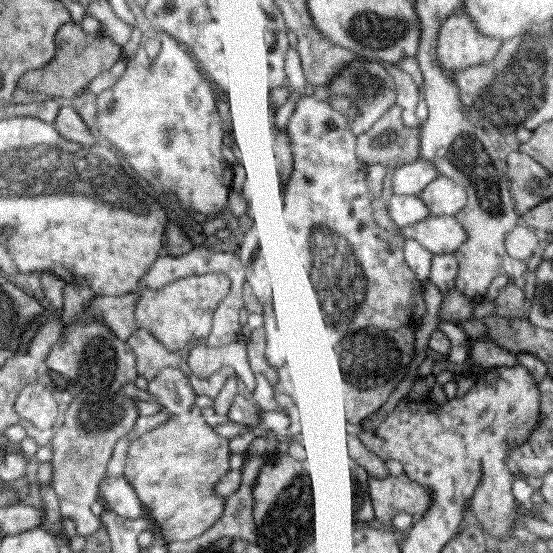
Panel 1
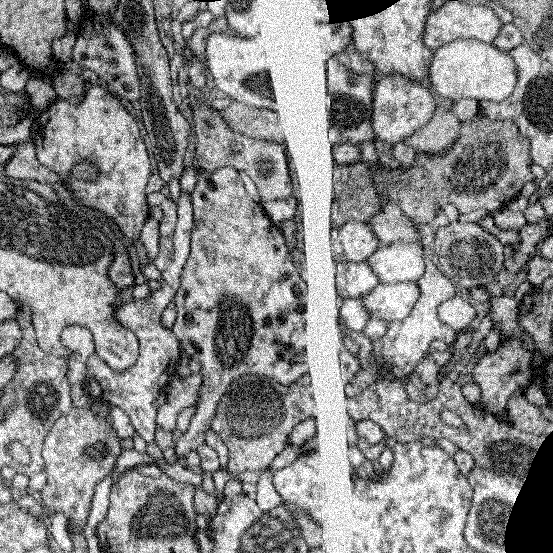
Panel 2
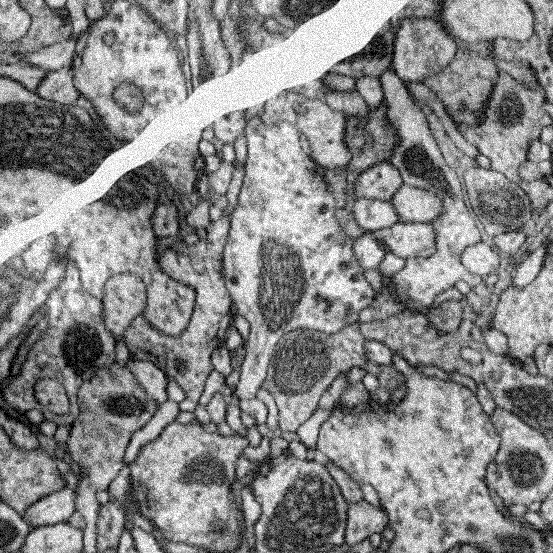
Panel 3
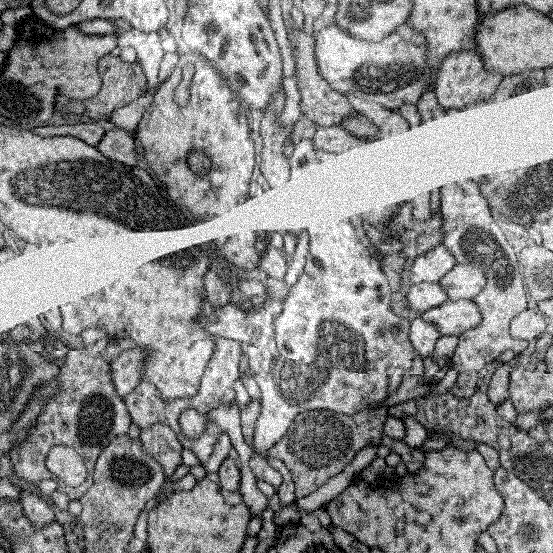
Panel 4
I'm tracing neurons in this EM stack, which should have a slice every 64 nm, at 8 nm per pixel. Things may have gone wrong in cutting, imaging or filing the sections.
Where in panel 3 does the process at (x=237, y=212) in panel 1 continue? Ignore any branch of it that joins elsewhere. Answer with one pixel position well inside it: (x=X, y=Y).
(x=217, y=180)

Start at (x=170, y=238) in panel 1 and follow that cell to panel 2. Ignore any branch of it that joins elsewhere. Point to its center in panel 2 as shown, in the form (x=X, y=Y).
(x=120, y=273)

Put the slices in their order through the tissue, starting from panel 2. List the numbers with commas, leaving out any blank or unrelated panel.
2, 3, 4, 1

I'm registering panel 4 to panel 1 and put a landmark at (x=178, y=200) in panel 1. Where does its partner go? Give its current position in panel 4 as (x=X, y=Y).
(x=210, y=252)

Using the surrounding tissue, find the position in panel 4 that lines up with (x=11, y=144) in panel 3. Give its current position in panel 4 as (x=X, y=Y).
(x=73, y=192)

